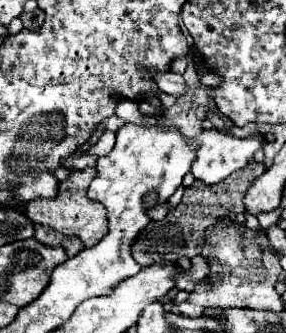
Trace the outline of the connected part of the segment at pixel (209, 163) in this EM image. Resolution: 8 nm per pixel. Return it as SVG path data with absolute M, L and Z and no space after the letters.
M202 131L196 137L196 143L198 157L192 163L190 173L196 181L214 185L224 181L230 173L242 169L266 141L262 135L236 139L220 131Z

